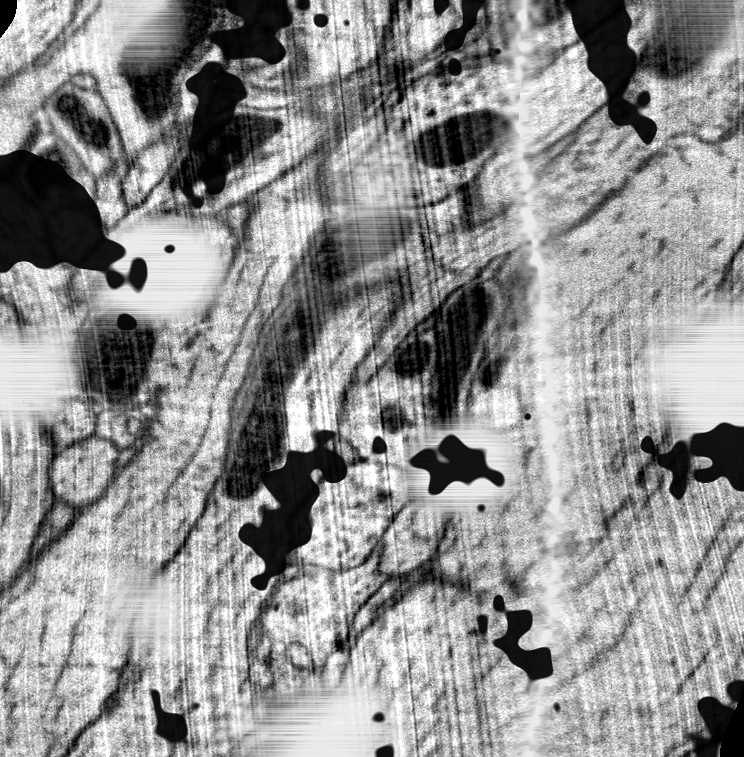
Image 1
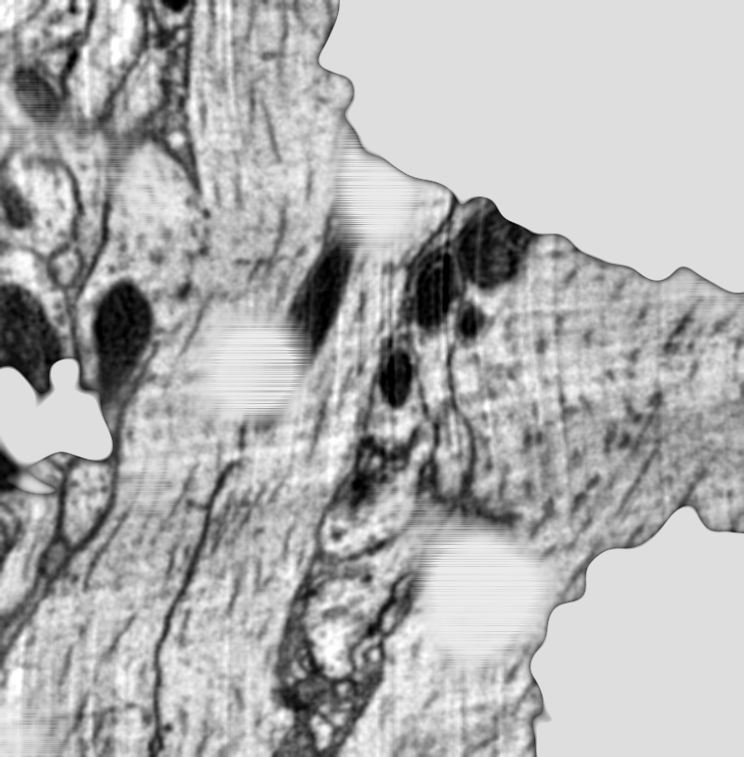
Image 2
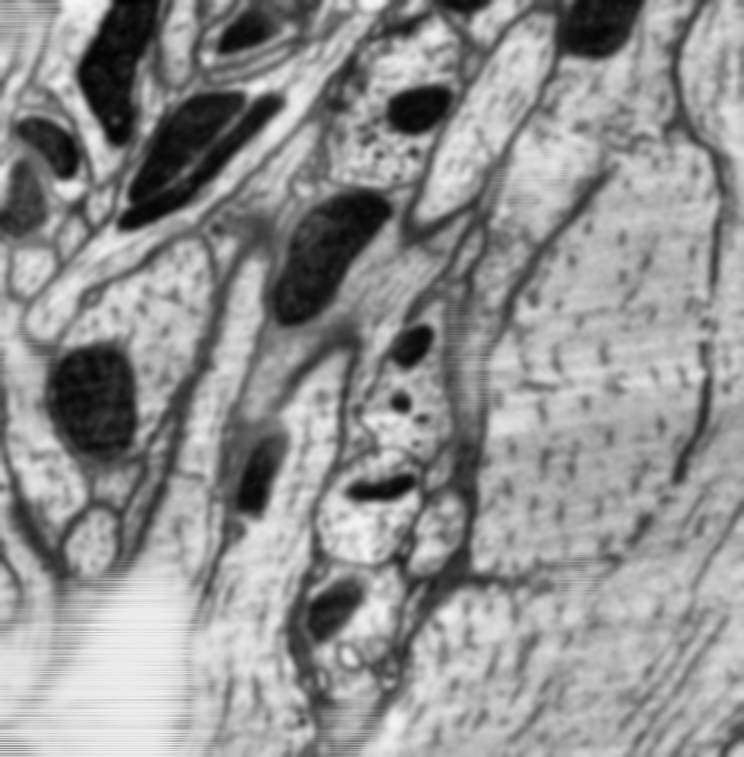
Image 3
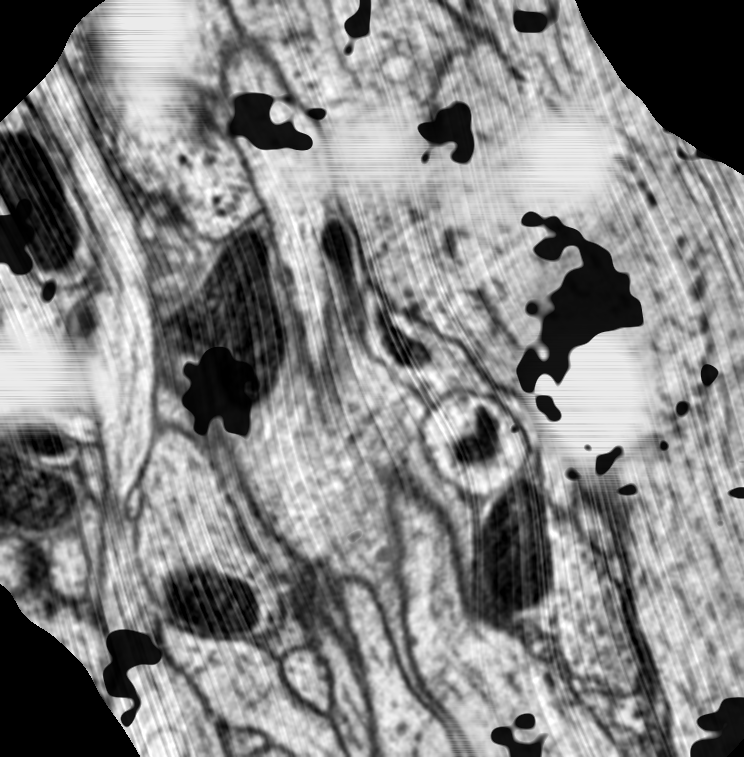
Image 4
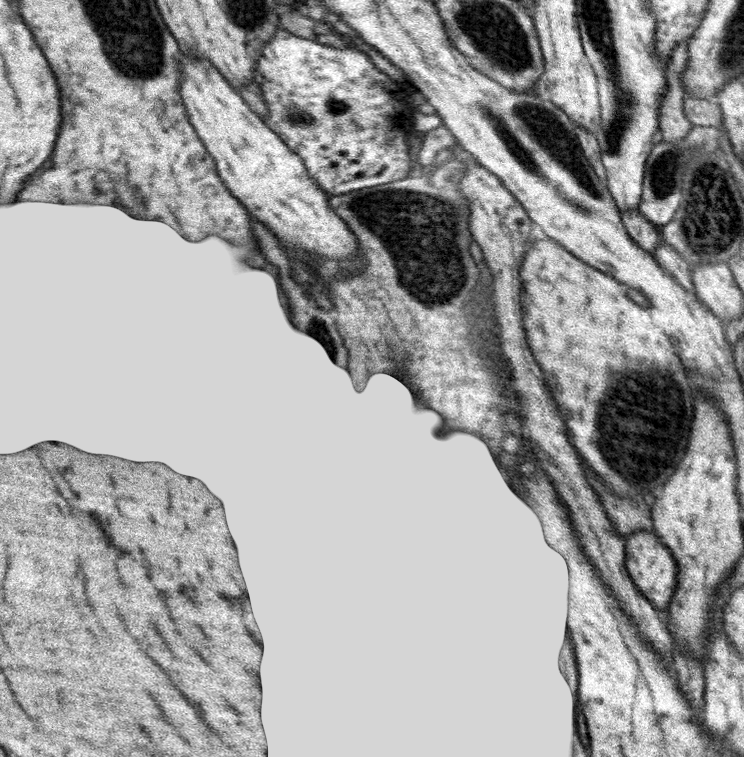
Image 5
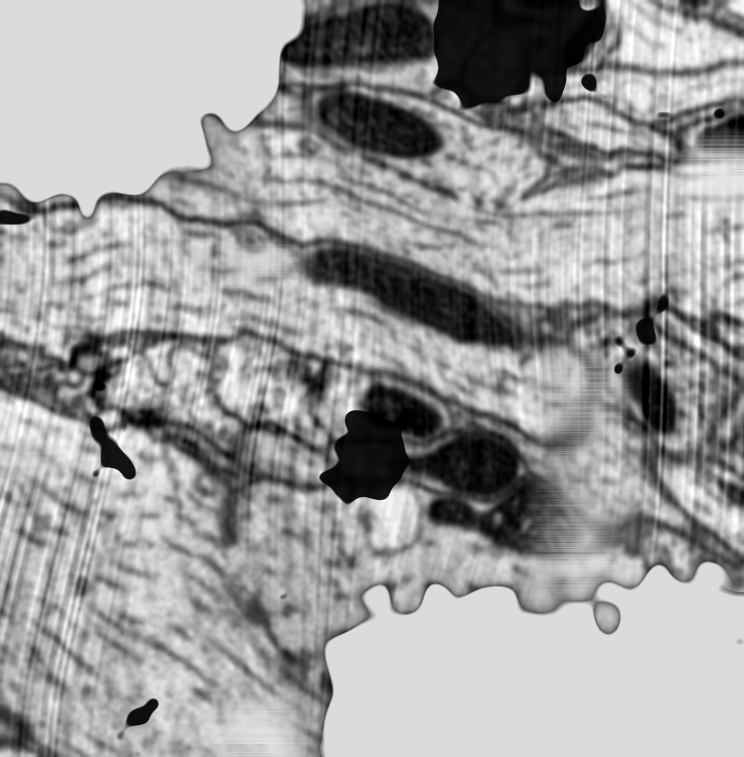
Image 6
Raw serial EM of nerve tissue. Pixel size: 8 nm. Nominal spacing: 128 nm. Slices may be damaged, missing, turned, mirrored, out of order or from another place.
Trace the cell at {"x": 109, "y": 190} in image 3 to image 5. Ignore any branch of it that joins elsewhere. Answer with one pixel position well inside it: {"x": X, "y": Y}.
{"x": 640, "y": 232}

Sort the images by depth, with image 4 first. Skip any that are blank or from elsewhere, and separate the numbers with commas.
4, 5, 3, 1, 6, 2

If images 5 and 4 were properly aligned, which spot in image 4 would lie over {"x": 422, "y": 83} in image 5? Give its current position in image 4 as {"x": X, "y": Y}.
{"x": 118, "y": 190}

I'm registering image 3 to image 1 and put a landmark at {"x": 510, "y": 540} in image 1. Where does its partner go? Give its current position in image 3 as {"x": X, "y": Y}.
{"x": 540, "y": 517}

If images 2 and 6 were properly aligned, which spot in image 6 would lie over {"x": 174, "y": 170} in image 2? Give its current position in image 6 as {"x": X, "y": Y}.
{"x": 548, "y": 166}

